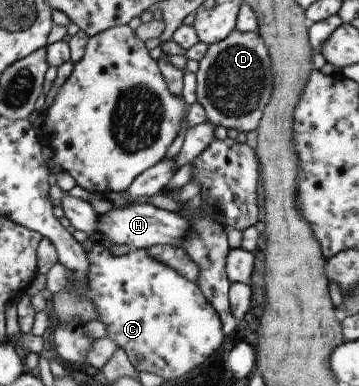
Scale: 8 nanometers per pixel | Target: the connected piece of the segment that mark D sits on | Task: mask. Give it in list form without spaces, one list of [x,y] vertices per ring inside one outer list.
[[[230,31],[222,41],[207,46],[194,73],[194,95],[212,126],[236,129],[244,134],[256,130],[271,95],[271,62],[256,32]]]

